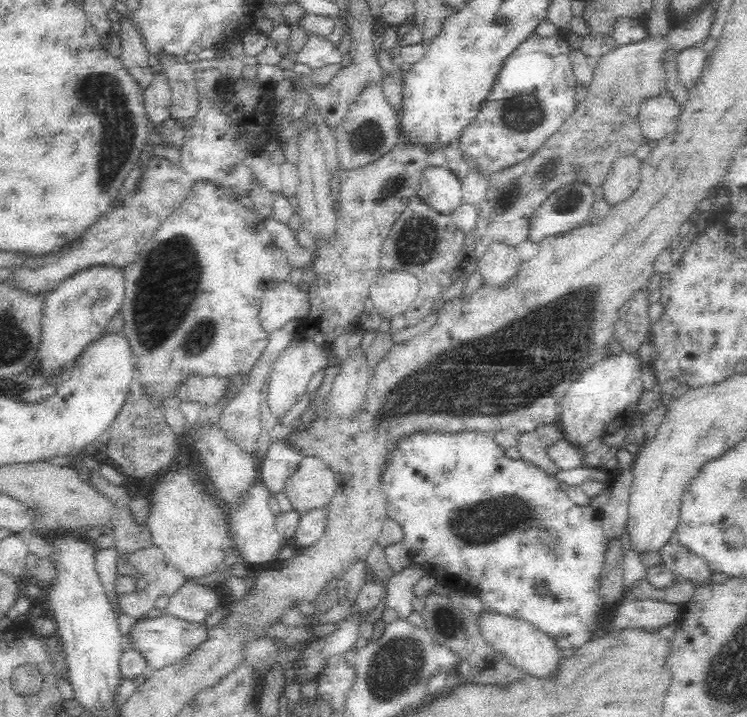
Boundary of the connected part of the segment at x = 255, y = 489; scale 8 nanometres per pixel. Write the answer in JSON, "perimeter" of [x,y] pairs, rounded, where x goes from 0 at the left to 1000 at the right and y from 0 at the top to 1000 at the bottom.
{"perimeter":[[[348,672],[336,681],[333,696],[323,706],[303,714],[307,722],[307,746],[312,753],[311,767],[319,774],[331,791],[343,787],[356,787],[368,781],[373,768],[382,760],[382,752],[369,739],[367,732],[368,720],[361,713],[359,696],[361,685]]]}

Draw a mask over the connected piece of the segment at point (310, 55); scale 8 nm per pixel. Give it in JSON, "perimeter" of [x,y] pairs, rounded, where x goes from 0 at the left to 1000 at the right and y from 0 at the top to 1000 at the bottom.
{"perimeter":[[[418,46],[411,54],[407,66],[398,75],[399,86],[412,89],[418,95],[456,86],[455,67],[439,50]]]}

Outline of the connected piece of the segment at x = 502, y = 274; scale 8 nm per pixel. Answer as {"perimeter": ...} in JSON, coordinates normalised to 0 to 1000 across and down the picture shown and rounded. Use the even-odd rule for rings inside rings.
{"perimeter":[[[653,336],[656,343],[645,354],[641,365],[643,379],[653,393],[675,393],[688,382],[693,351],[688,342],[683,343],[669,336]]]}

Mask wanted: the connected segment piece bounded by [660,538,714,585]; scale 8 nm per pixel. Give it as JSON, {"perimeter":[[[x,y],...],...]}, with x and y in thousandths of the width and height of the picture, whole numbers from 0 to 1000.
{"perimeter":[[[906,752],[897,755],[884,770],[886,787],[892,788],[906,809],[924,810],[928,815],[948,816],[953,806],[952,792],[942,780],[916,764]]]}

